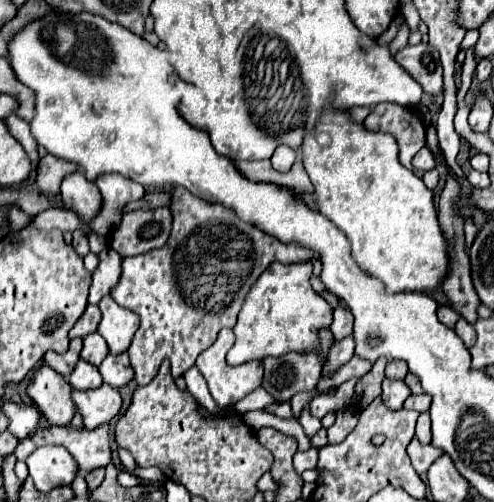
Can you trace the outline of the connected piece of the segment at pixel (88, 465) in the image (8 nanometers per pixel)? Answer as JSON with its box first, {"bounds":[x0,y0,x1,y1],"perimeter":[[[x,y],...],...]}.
{"bounds":[16,425,112,473],"perimeter":[[[100,425],[92,431],[88,429],[74,429],[74,427],[48,427],[36,433],[30,439],[24,439],[16,447],[16,457],[26,459],[34,445],[64,445],[82,471],[90,473],[98,467],[106,467],[112,463],[112,449],[110,449],[110,427]]]}

